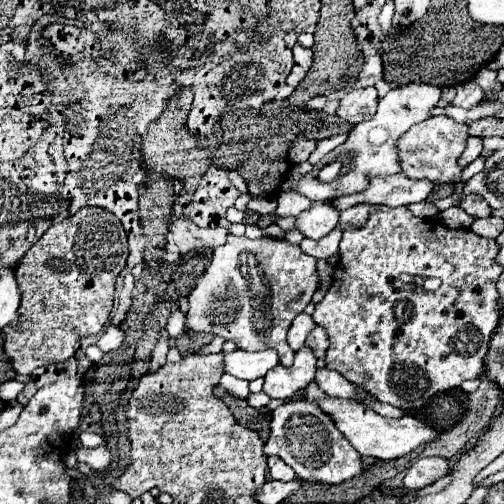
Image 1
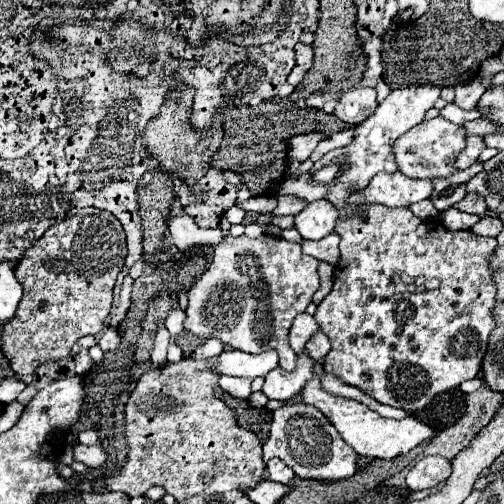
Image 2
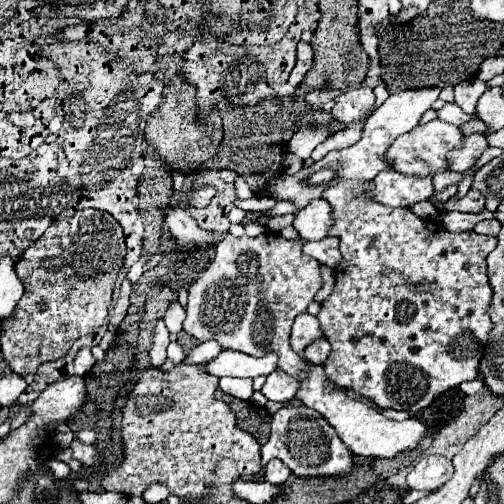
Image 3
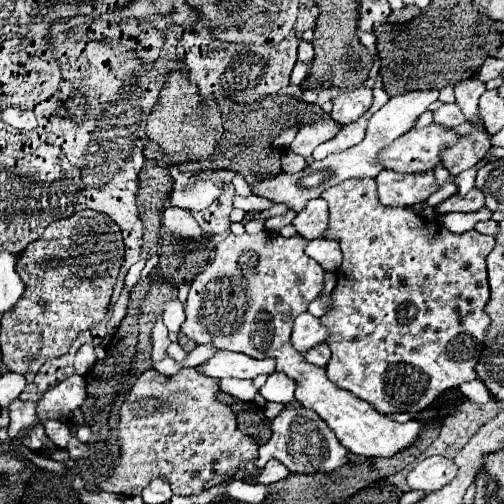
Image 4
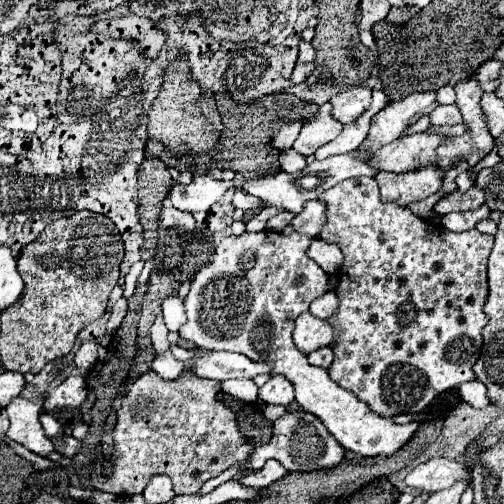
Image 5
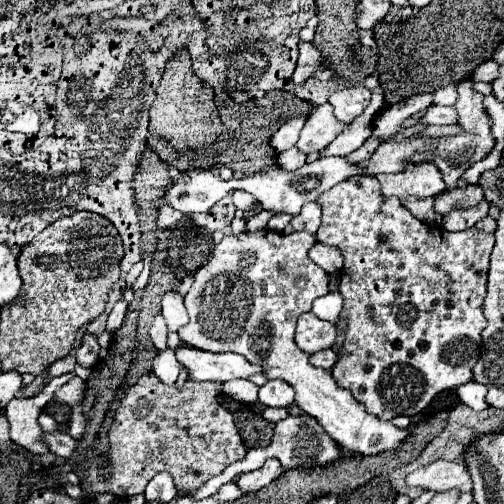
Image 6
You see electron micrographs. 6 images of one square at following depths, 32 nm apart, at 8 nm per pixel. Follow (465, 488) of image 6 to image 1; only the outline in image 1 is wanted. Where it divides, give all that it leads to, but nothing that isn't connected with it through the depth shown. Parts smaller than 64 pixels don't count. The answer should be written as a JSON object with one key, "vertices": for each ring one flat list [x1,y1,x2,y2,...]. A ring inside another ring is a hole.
{"vertices":[[430,456,430,458,420,458,406,474,404,478,404,486,410,490,420,490,426,488,430,484,434,484,436,480,444,478,450,474,448,468,448,460,440,458,440,456]]}

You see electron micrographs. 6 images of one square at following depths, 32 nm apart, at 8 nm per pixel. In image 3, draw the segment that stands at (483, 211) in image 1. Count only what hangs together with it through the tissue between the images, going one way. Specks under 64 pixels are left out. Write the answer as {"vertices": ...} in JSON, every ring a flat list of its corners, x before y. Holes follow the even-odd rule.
{"vertices":[[470,190,464,198,448,200,442,206,442,212,448,212,448,210,456,210,456,212,482,212,484,210,484,196,480,192,476,192,476,190]]}

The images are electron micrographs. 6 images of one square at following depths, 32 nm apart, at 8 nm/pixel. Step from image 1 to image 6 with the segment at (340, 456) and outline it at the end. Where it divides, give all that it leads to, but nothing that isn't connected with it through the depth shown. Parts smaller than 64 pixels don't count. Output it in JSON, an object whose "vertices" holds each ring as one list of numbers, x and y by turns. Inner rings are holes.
{"vertices":[[302,414,302,416,288,416,286,420,278,422,276,428,274,428,272,444,270,444,268,448,250,450,248,454,244,456,244,460,230,464,220,476,210,478,202,488,198,488,194,494,190,494,190,498,192,498,192,500,204,500,204,498,216,494,224,484,232,482,232,480,234,480,236,476,240,476,242,472,252,472,252,470,260,468,260,466,262,466,262,460,272,458,272,456,278,458,280,464,282,464,286,470,290,470,290,468,312,468,312,466,320,466,320,464,332,464,334,460,340,458,340,450,338,450,336,442,332,442,332,438,330,438,330,436,320,428,320,424,318,424,312,416,308,416,308,414],[302,436,310,436,312,440,310,440,310,438,302,440],[248,454,254,454,254,456,248,456]]}

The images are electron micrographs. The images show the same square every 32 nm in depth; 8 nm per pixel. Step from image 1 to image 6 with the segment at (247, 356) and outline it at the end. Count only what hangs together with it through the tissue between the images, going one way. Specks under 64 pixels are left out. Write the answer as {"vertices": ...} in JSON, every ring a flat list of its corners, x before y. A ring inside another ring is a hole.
{"vertices":[[179,347,174,353,180,362,186,363,184,366,188,370,188,380,196,380,196,382,214,380,224,384,234,378,248,378,252,374,262,372,260,366,254,366,246,362,244,356,232,352,212,354,196,348]]}

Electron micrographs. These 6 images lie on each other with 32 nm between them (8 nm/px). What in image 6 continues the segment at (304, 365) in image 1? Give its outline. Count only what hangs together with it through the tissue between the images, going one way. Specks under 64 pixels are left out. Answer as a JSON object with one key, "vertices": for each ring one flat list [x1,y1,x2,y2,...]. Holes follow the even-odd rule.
{"vertices":[[270,380,260,388,258,402,270,408,288,408,294,402,294,390,282,380]]}

